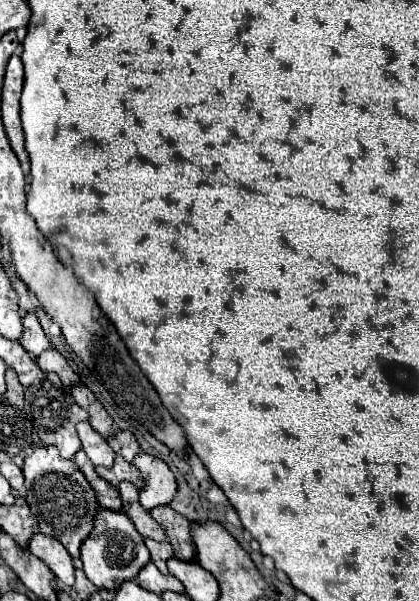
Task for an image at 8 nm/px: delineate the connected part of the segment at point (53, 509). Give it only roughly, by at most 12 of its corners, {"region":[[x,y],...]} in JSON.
{"region":[[57,447],[23,463],[39,531],[77,559],[97,499]]}

